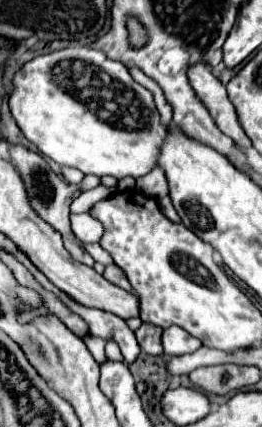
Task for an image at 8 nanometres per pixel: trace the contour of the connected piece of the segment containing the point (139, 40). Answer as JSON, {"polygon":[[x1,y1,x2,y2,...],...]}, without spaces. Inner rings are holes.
{"polygon":[[127,17,127,31,131,47,143,47,147,43,147,31,135,17]]}

